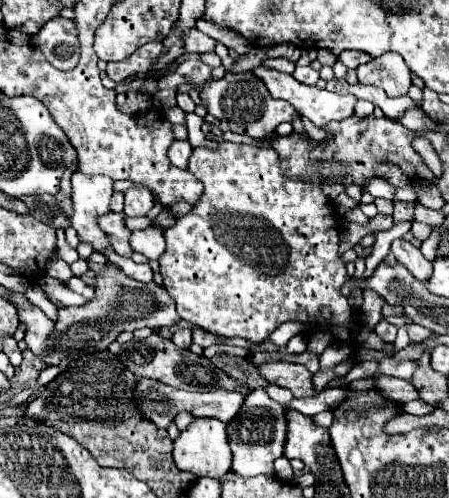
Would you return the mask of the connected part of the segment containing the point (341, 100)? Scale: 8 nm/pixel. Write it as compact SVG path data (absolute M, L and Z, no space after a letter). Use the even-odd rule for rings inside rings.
M264 66L254 68L254 74L264 80L266 88L270 90L270 94L272 94L274 98L288 100L288 102L296 108L296 112L298 112L300 116L308 118L308 120L310 120L312 124L316 124L316 126L322 126L322 128L324 128L324 126L328 126L328 124L334 122L334 120L344 120L344 118L348 118L348 116L354 114L354 106L356 106L356 102L358 102L354 94L344 94L344 96L340 96L340 94L334 94L334 92L328 92L328 90L320 90L320 88L316 88L316 86L306 86L306 84L298 82L292 74L284 74L284 72L278 72L278 70L268 70L268 68L264 68Z

